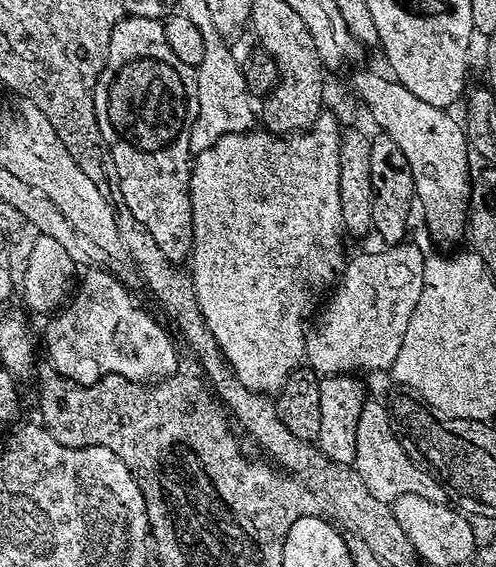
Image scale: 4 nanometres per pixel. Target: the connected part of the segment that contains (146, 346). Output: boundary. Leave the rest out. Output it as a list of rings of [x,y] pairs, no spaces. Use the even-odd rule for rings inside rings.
[[[95,267],[78,280],[69,302],[52,318],[47,327],[43,343],[47,346],[47,359],[50,366],[65,379],[75,383],[90,385],[97,383],[107,374],[119,374],[130,381],[158,381],[180,370],[179,355],[175,352],[176,340],[163,332],[162,327],[149,315],[145,315],[132,301],[122,285],[107,271]]]

